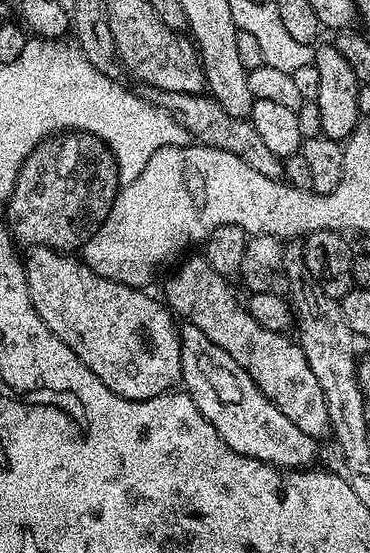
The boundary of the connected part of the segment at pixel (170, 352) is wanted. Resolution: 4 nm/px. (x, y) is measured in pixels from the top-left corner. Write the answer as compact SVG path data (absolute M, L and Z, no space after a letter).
M34 245L26 253L29 254L24 254L23 264L25 266L25 278L27 279L27 291L31 295L31 303L39 315L39 319L43 319L43 323L47 323L49 330L52 331L60 341L67 343L67 347L71 347L73 354L77 356L111 392L119 394L120 397L126 397L129 401L142 401L143 399L157 397L160 393L170 392L170 390L180 382L181 339L179 336L179 325L175 320L174 314L170 312L158 298L157 302L155 298L148 297L145 291L142 291L140 288L124 285L123 283L112 281L106 277L100 277L95 271L91 271L85 266L84 260L77 258L76 261L76 259L73 258L76 256L70 255L68 252L48 249L42 245Z

